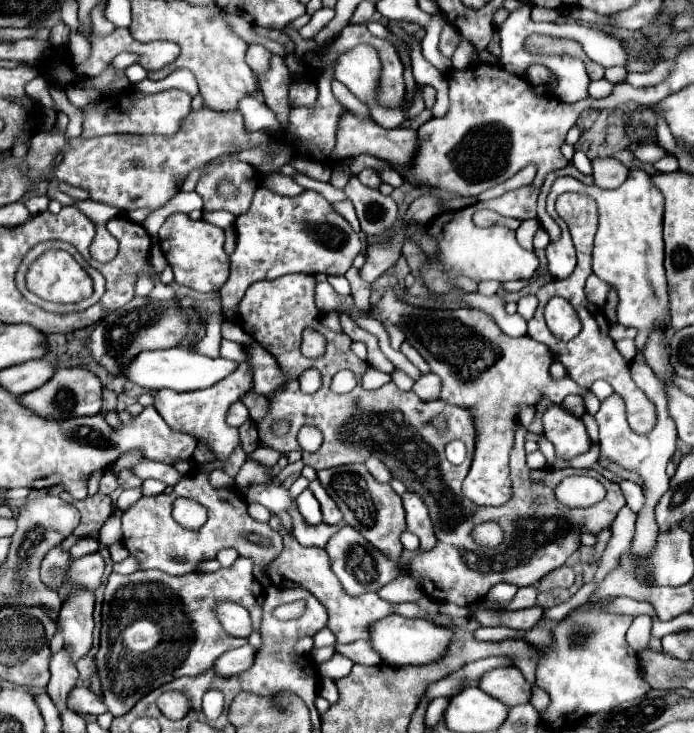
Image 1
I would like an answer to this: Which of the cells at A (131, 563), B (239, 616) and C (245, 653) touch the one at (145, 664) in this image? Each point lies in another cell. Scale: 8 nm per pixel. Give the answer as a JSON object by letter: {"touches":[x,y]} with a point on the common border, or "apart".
{"A":{"touches":[126,573]},"B":{"touches":[222,625]},"C":{"touches":[229,650]}}

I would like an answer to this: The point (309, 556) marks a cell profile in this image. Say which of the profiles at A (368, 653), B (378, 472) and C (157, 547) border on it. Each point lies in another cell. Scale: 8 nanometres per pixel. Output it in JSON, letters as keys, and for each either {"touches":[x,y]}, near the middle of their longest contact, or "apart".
{"A":{"touches":[352,642]},"B":"apart","C":{"touches":[278,555]}}

